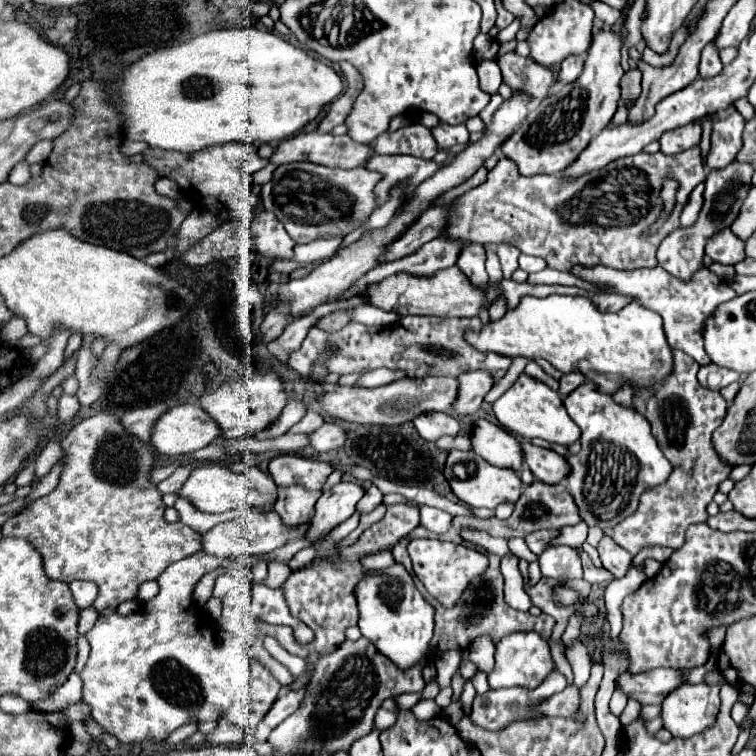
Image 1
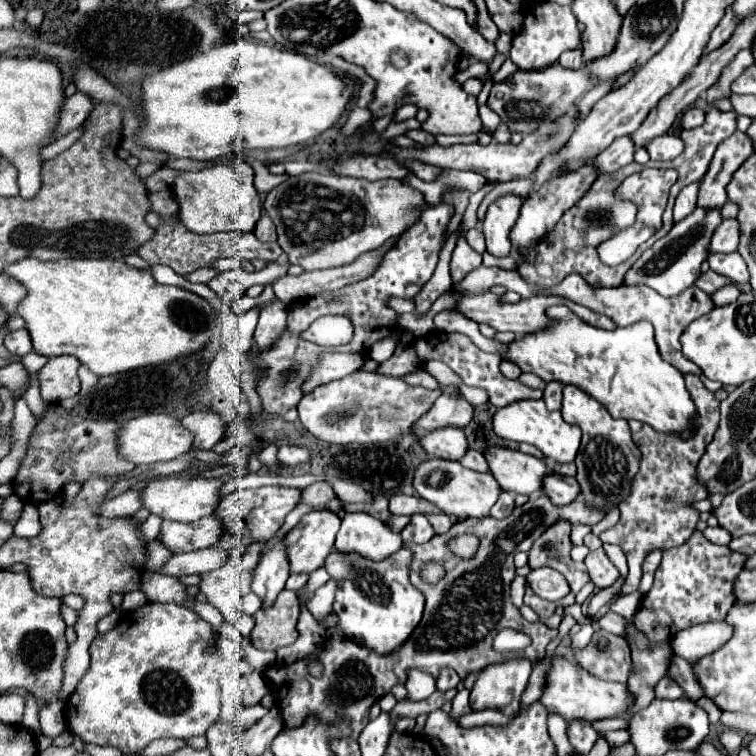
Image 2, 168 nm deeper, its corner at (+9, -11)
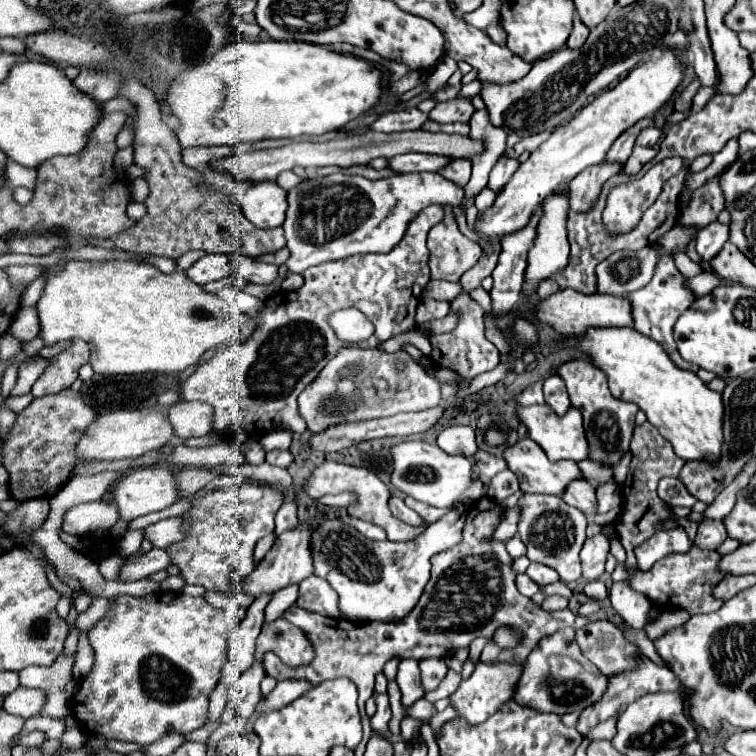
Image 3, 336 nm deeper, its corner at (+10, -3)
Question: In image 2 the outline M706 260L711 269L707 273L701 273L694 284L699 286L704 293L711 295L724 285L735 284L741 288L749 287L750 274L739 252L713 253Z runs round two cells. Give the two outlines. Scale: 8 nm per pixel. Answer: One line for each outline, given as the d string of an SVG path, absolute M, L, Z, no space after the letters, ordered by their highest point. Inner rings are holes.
M739 252L713 253L706 258L710 268L715 273L735 281L741 288L747 288L750 284L750 274L745 260Z
M709 269L707 273L701 273L699 277L697 277L694 285L699 286L704 293L711 295L711 293L715 293L717 289L720 289L720 287L724 285L734 284L736 285L735 281L731 281L731 279L725 278L725 276L719 275Z

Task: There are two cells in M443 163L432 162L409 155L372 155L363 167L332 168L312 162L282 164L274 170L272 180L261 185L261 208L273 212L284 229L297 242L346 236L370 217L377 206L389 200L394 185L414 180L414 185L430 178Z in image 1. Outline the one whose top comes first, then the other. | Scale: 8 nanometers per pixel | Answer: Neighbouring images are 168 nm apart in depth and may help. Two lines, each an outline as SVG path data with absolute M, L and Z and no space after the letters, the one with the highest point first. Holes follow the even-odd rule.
M376 154L372 155L363 167L381 173L381 180L377 182L373 193L377 197L377 206L382 206L389 200L389 191L394 185L409 182L406 178L414 180L414 185L419 185L426 178L433 176L443 165L443 163L432 162L431 159L425 160L409 155Z
M300 161L282 164L273 173L272 180L261 185L261 208L273 212L297 244L346 236L377 207L373 190L381 180L381 173L364 167L332 168Z

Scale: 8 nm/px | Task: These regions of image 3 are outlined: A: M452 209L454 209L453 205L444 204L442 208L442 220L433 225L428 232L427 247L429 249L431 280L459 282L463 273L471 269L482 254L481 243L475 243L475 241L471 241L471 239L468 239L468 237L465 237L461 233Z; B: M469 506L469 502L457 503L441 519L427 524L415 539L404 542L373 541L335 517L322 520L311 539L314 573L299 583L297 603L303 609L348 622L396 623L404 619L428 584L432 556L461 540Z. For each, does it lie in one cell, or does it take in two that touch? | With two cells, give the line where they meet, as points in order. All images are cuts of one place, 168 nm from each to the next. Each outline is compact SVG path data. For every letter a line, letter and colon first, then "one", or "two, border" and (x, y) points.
A: one
B: two, border (312, 574), (324, 579), (336, 593), (339, 617)

